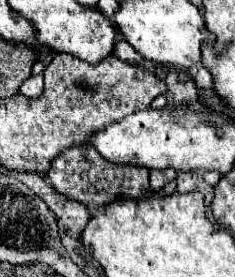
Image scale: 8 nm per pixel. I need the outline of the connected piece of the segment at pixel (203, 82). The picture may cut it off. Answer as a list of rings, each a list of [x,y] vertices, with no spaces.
[[[198,67],[194,71],[194,83],[200,89],[210,89],[210,87],[214,87],[214,77],[212,77],[212,73],[206,67]]]

